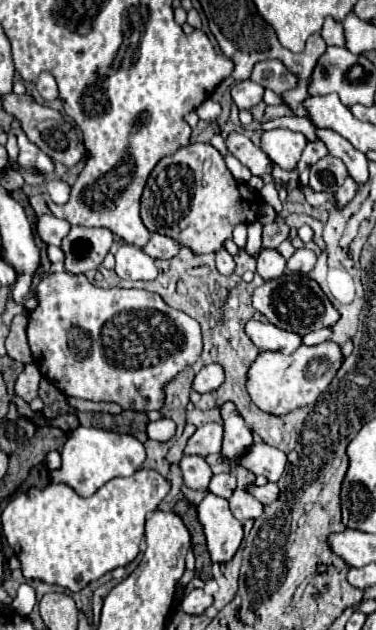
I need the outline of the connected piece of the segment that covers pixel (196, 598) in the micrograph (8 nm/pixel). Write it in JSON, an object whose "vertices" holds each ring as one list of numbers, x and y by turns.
{"vertices":[[192,590,181,602,181,607,186,614,202,614,212,604,212,596,204,594,202,590]]}

